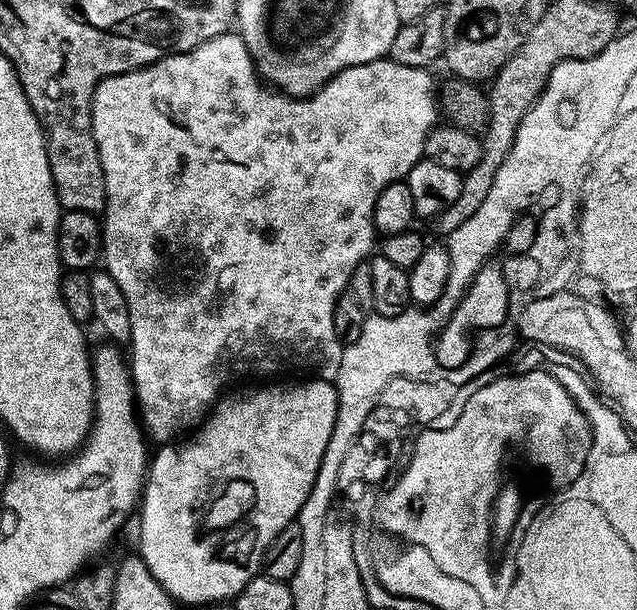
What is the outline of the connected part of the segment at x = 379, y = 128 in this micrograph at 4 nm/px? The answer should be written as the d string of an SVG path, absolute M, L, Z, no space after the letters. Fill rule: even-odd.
M226 33L226 34L223 34L223 35L220 35L220 36L219 36L219 37L211 37L211 41L203 41L203 45L199 45L199 46L198 46L198 47L196 47L196 48L195 48L195 49L191 49L191 50L190 50L190 51L184 51L184 52L183 52L183 53L179 53L179 54L178 54L178 55L167 55L167 56L165 56L165 58L163 58L163 59L160 59L160 60L159 60L159 61L155 61L155 62L154 62L154 63L149 63L149 64L147 64L147 66L145 66L145 67L140 67L140 68L139 68L139 69L135 69L135 70L134 70L134 71L122 71L122 72L120 72L120 73L110 73L110 74L108 74L108 75L106 75L106 76L105 76L105 78L104 78L104 79L102 79L102 81L101 81L101 83L100 83L100 84L99 84L99 85L98 85L98 86L97 86L97 88L96 88L96 89L95 89L95 93L94 93L94 94L93 94L93 136L94 136L94 137L95 137L95 145L96 145L96 146L97 146L97 152L98 152L98 153L99 153L99 161L100 161L100 162L101 162L101 164L102 164L102 165L103 165L103 177L104 177L104 178L105 178L105 209L104 209L104 212L103 212L103 222L102 222L102 224L101 224L101 249L102 249L102 252L103 252L103 267L104 267L104 270L106 270L106 271L108 271L108 273L109 273L109 275L110 275L110 276L111 276L111 277L115 277L115 285L119 285L119 289L123 289L123 297L127 297L127 309L128 309L128 310L129 310L129 316L130 316L130 317L131 317L131 337L130 337L130 338L129 338L129 343L130 343L130 344L131 344L131 348L132 348L132 347L133 347L133 359L132 359L132 355L131 355L131 382L132 382L132 384L133 384L133 386L134 386L134 388L135 388L135 403L136 403L136 406L137 406L137 407L138 407L138 408L139 408L139 419L140 419L140 422L141 422L141 423L142 423L142 424L143 424L143 430L144 430L144 432L145 432L145 434L146 434L146 436L148 436L148 438L149 438L149 439L150 439L150 440L152 440L152 442L153 442L153 439L154 439L154 441L155 441L155 442L154 442L154 444L157 444L157 445L164 445L164 444L166 444L166 443L168 443L168 442L170 442L170 441L173 441L173 440L176 440L176 439L177 439L177 438L178 438L178 437L181 437L181 436L184 436L184 435L185 435L185 434L186 434L186 432L188 432L188 431L189 431L189 430L190 430L190 429L193 429L193 428L196 428L196 427L197 427L197 426L198 426L198 424L200 424L200 423L201 423L201 422L202 422L202 420L204 420L204 419L205 419L205 418L206 418L206 416L208 416L208 414L209 414L209 412L210 412L210 410L211 410L211 408L212 408L212 406L213 406L213 404L214 404L214 403L216 403L216 402L217 402L217 400L218 400L218 399L220 399L220 398L222 398L222 395L223 395L223 392L224 392L224 391L225 391L225 390L226 390L226 388L225 388L225 389L224 389L224 387L225 387L225 386L227 386L227 385L228 385L228 383L229 383L229 382L231 382L231 381L232 381L232 379L241 379L241 378L243 378L243 377L244 377L244 375L289 375L289 376L285 376L285 377L312 377L312 378L315 378L315 379L328 379L328 380L330 380L330 381L333 381L333 380L336 380L336 378L337 378L337 374L338 374L338 373L339 373L339 365L340 365L340 364L341 364L341 353L342 353L342 350L343 350L343 344L342 344L342 342L341 342L341 340L340 340L340 339L338 339L338 338L337 338L337 334L336 334L336 333L335 333L335 323L334 323L334 317L333 317L333 314L334 314L334 313L335 313L335 305L336 305L336 304L337 304L337 297L338 297L338 296L339 296L339 295L343 295L343 294L346 294L346 291L347 291L347 288L348 288L348 285L349 285L349 278L350 278L350 277L351 277L351 275L352 275L352 274L353 274L353 272L355 272L355 267L356 267L356 266L357 266L357 265L359 265L359 264L360 264L360 263L363 263L363 262L366 262L366 260L368 260L368 259L369 259L369 258L370 258L370 255L371 255L371 252L372 252L372 251L373 251L373 250L374 250L374 247L375 247L375 239L374 239L374 243L373 243L373 235L374 235L374 236L375 236L375 228L374 228L374 226L373 226L373 210L374 210L374 209L375 209L375 201L376 201L376 200L377 200L377 195L378 195L378 193L379 193L379 192L381 192L381 191L382 191L382 190L383 190L383 188L385 188L385 187L386 187L386 186L387 186L387 185L388 185L388 184L389 184L389 183L395 183L395 182L398 182L398 181L401 181L401 180L404 180L404 179L405 179L405 178L406 178L406 175L407 175L407 174L408 174L408 172L409 172L409 171L410 171L410 170L411 170L411 168L412 168L412 167L413 167L413 166L414 166L414 165L415 165L415 164L416 164L416 163L417 163L417 162L419 162L419 161L420 161L420 160L421 160L421 159L422 159L422 158L423 158L423 156L424 156L424 154L425 154L425 139L426 139L426 138L427 138L427 137L428 137L428 135L429 135L429 132L430 132L430 131L431 131L431 130L432 130L432 129L433 129L433 128L436 128L436 127L437 127L437 126L438 126L438 123L439 123L439 120L437 120L437 117L438 117L438 118L439 118L439 95L438 95L438 92L437 92L437 91L436 91L436 90L435 90L435 83L434 83L434 87L433 87L433 79L432 79L432 77L431 77L431 76L429 76L429 74L430 74L430 72L429 72L429 71L428 71L428 70L426 70L426 68L424 68L424 67L412 67L412 66L411 66L411 65L399 65L399 64L398 64L398 63L397 63L397 62L395 62L395 61L394 61L394 60L393 60L393 59L391 59L391 58L388 58L388 57L386 57L386 58L383 58L383 59L376 59L376 60L375 60L375 61L371 61L371 62L370 62L370 63L368 63L368 64L367 64L367 65L355 65L355 66L354 66L354 67L348 67L348 68L347 68L347 69L343 69L343 70L342 70L342 71L341 71L341 72L340 72L340 73L339 73L339 74L337 74L337 75L332 75L332 77L330 77L330 78L329 78L329 80L327 80L327 82L326 82L326 83L325 83L325 84L324 84L324 85L322 85L322 86L321 86L321 88L319 88L319 90L317 90L317 92L315 92L315 94L313 94L313 95L309 95L309 96L307 96L307 98L306 98L306 99L293 99L293 98L291 98L291 97L290 97L290 96L289 96L289 95L283 95L283 94L281 94L281 92L280 92L280 91L278 91L278 90L276 90L276 89L270 89L270 88L269 88L269 87L268 87L268 86L266 86L266 84L265 84L265 83L264 83L264 82L262 82L262 80L261 80L261 79L260 79L260 78L259 78L259 76L258 76L258 73L257 73L257 68L256 68L256 66L255 66L255 64L254 64L254 62L253 62L253 59L252 59L252 57L250 57L250 55L249 55L249 54L248 54L248 53L247 53L247 47L246 47L246 46L245 46L245 45L243 45L243 43L242 43L242 41L241 41L241 38L240 38L240 37L239 37L239 36L238 36L238 35L237 35L237 34L236 34L236 33Z

